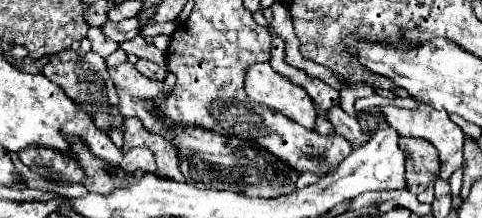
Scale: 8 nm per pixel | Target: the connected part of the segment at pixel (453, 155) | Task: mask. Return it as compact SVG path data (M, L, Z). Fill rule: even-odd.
M419 105L419 109L415 111L409 111L409 109L399 109L399 107L381 107L381 113L385 115L387 123L393 127L393 129L399 129L399 135L405 135L405 137L421 137L421 139L427 139L437 151L439 151L439 159L441 159L441 169L439 169L439 179L449 179L453 171L457 171L463 163L463 131L449 119L447 113L437 111L437 109L431 109L429 105Z

